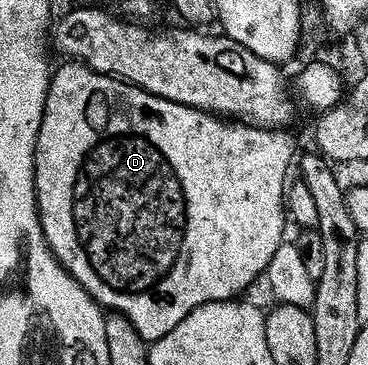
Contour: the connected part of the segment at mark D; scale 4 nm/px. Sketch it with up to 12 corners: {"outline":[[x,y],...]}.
{"outline":[[54,68],[35,204],[152,344],[285,239],[285,129]]}

